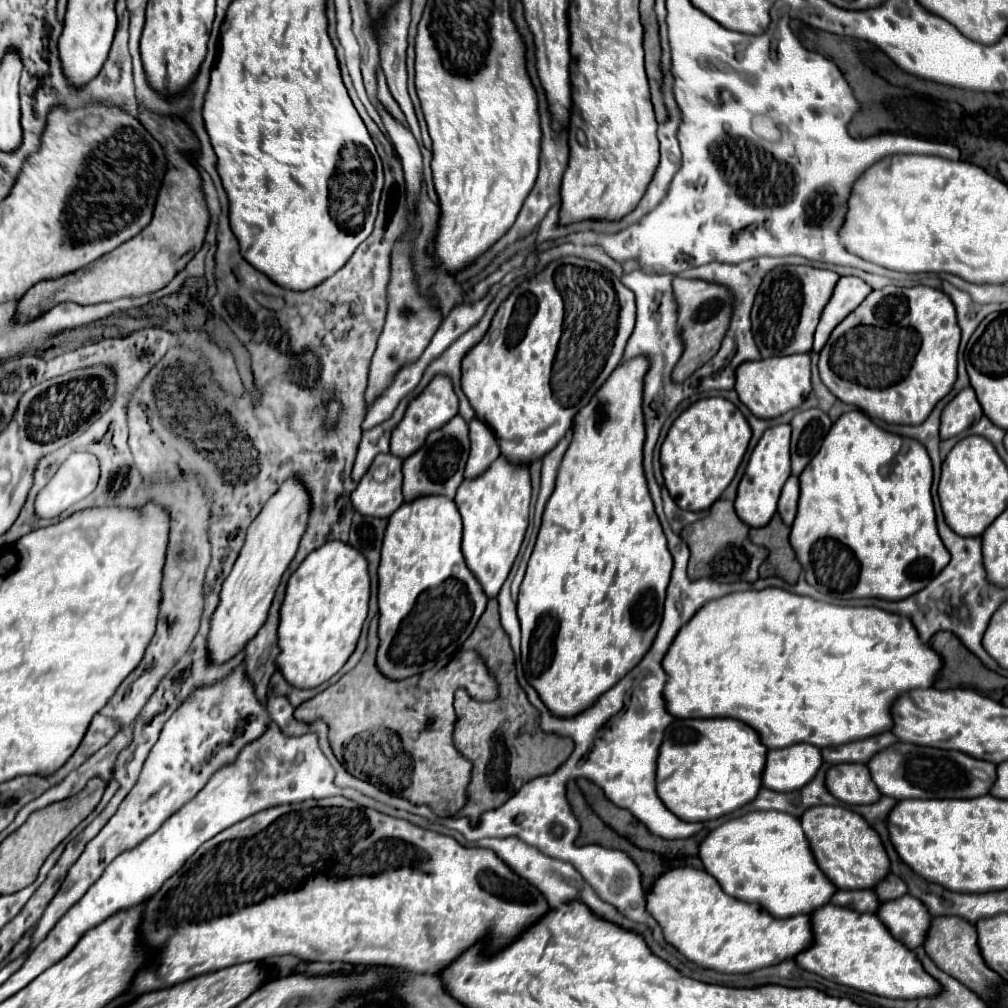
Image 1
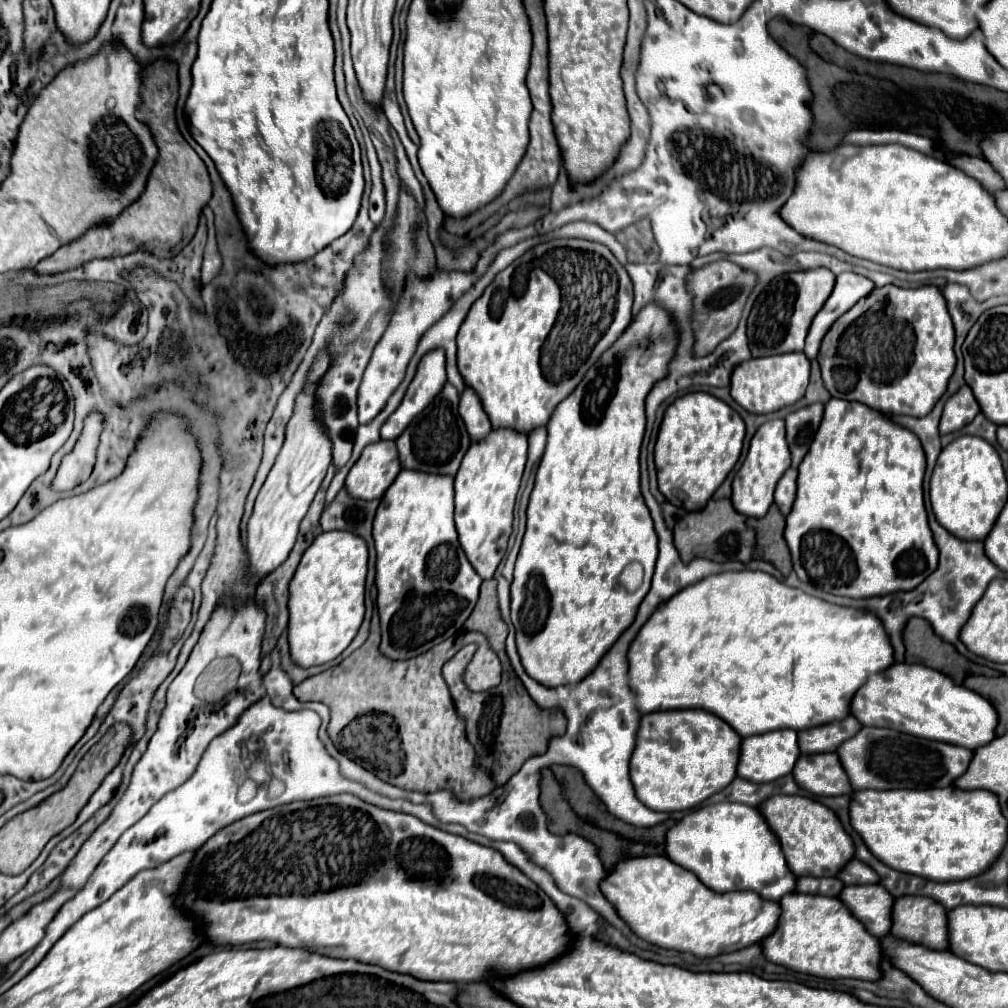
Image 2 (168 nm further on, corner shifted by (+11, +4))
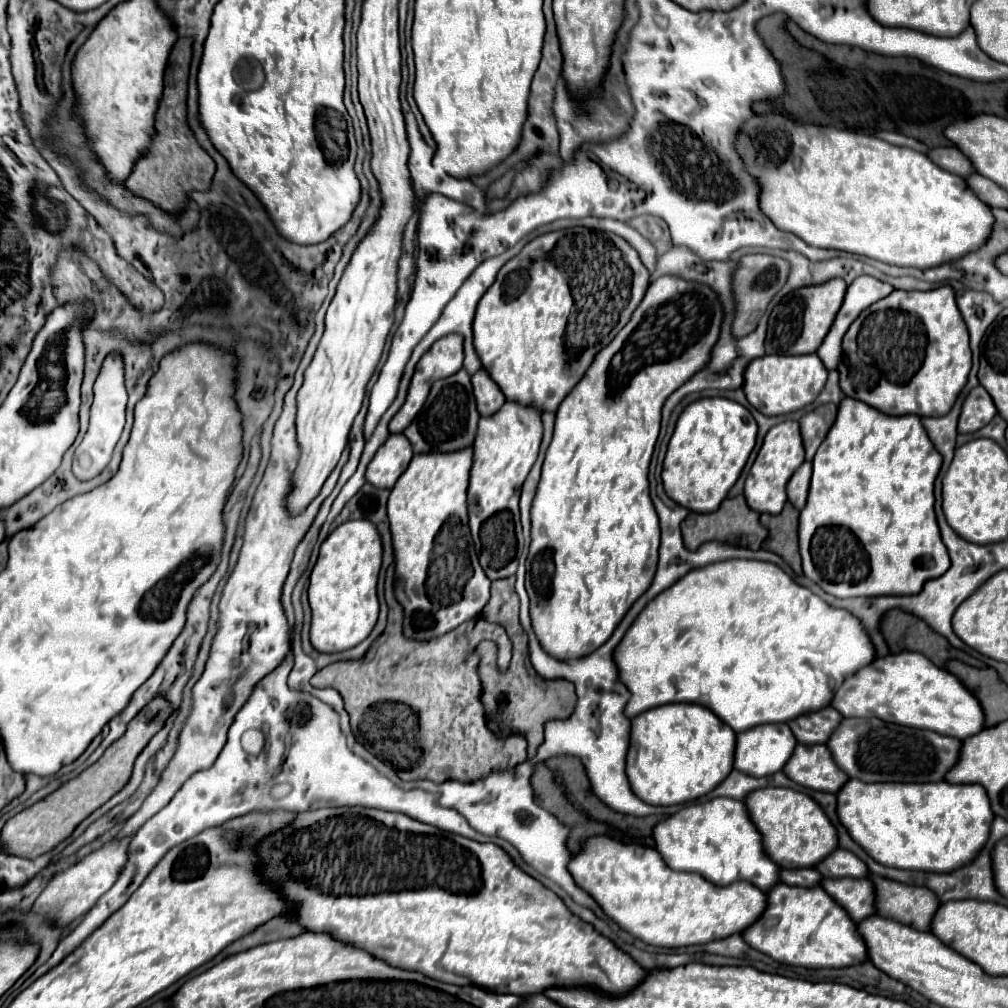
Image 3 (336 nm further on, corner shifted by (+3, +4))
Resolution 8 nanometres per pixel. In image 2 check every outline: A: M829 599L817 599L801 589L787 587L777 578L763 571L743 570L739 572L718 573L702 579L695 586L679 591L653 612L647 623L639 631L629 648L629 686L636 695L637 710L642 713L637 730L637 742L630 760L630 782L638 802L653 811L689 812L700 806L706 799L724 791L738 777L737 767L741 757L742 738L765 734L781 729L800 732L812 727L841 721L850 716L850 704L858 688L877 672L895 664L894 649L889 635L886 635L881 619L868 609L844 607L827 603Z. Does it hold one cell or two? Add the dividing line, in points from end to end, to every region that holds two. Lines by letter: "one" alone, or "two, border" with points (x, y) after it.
A: two, border (642, 714), (656, 710), (703, 708), (725, 720), (742, 737)

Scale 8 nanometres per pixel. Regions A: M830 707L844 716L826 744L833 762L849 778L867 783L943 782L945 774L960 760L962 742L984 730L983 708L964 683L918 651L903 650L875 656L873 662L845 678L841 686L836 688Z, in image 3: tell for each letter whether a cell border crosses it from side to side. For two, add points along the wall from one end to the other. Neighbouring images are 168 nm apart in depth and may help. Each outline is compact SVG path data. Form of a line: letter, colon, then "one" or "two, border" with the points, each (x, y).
A: two, border (844, 718), (873, 716), (904, 726), (925, 728), (940, 734), (956, 737), (962, 741)

